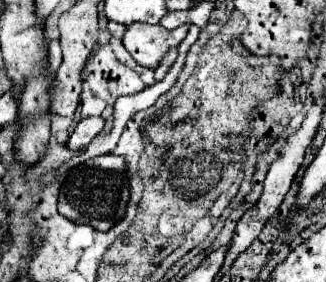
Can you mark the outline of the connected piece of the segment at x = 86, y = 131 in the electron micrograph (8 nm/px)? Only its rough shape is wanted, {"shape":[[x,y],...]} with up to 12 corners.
{"shape":[[83,118],[67,140],[69,150],[85,148],[105,120]]}

